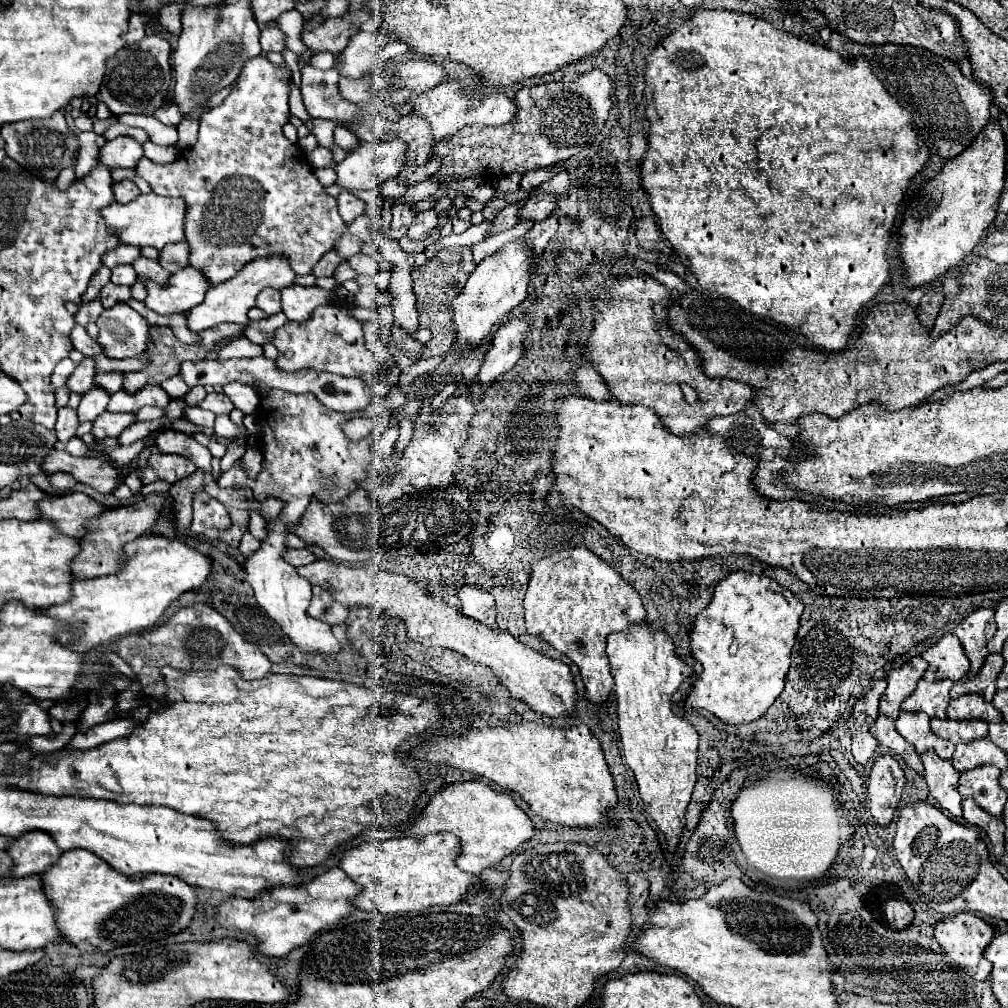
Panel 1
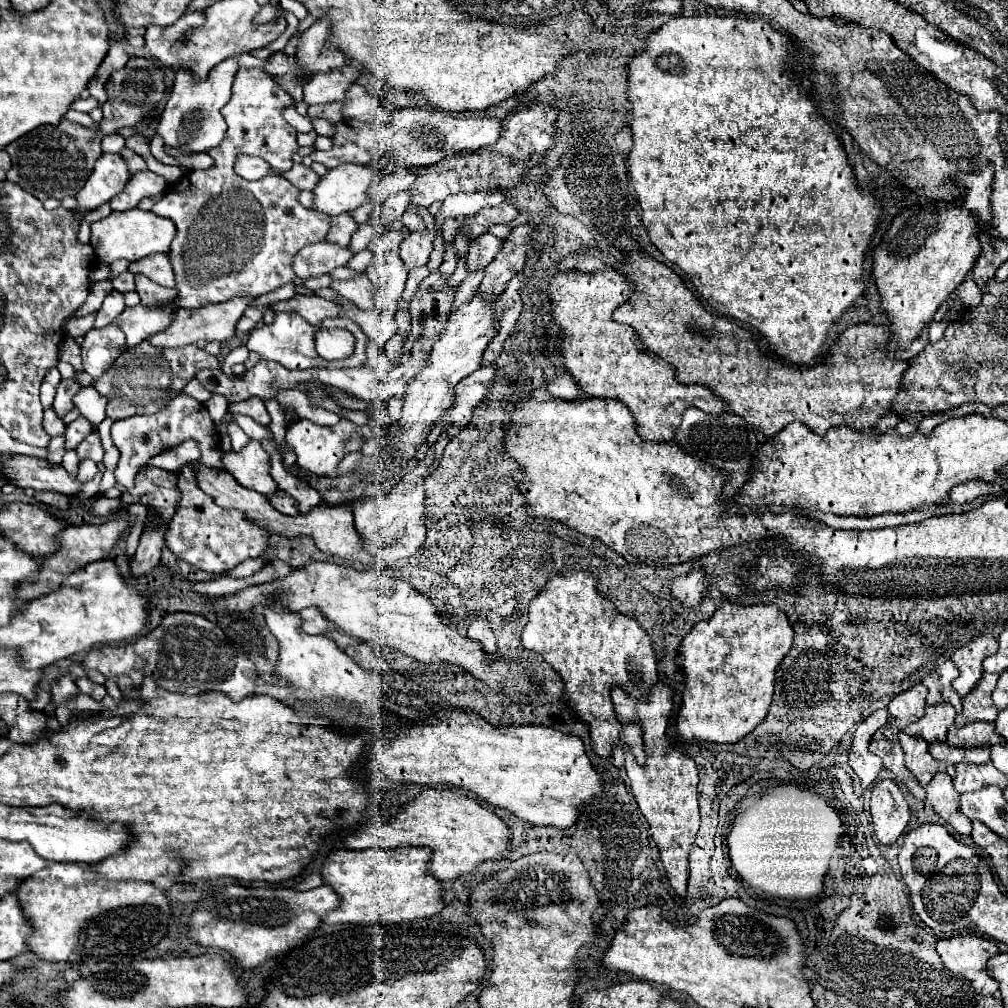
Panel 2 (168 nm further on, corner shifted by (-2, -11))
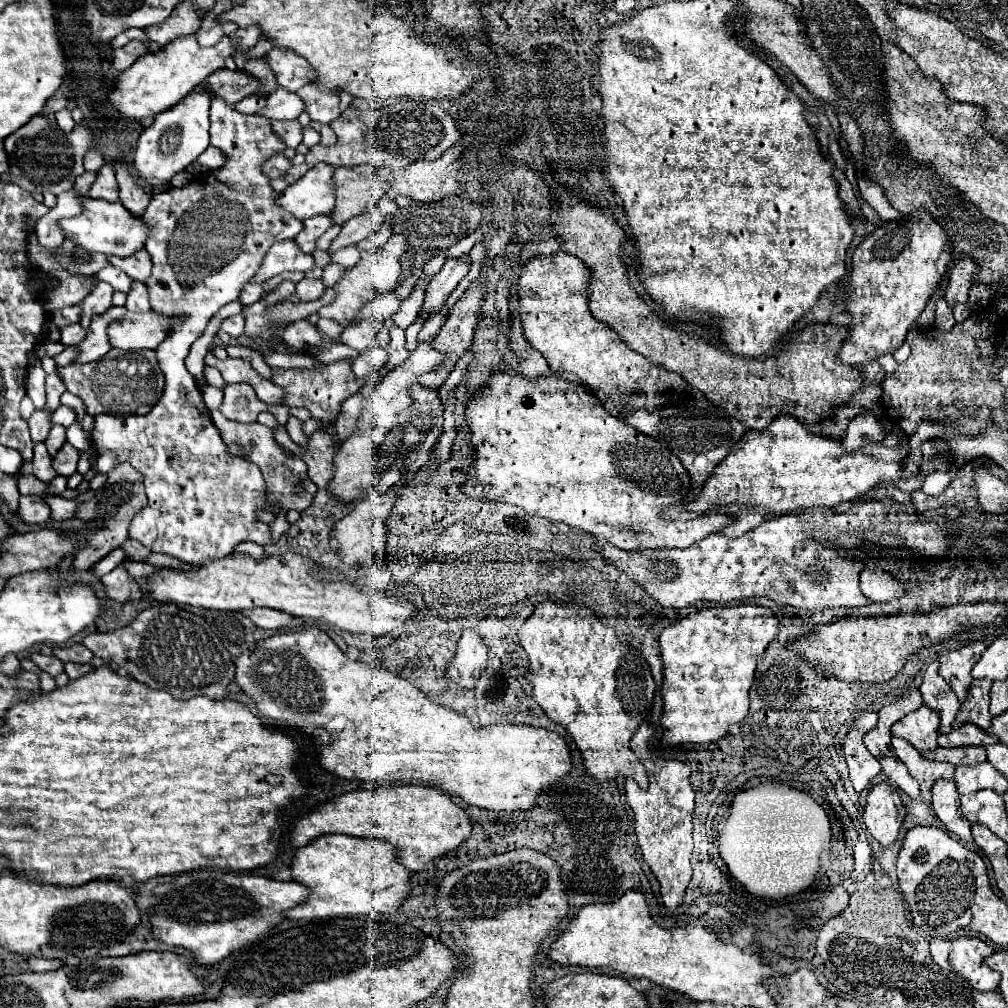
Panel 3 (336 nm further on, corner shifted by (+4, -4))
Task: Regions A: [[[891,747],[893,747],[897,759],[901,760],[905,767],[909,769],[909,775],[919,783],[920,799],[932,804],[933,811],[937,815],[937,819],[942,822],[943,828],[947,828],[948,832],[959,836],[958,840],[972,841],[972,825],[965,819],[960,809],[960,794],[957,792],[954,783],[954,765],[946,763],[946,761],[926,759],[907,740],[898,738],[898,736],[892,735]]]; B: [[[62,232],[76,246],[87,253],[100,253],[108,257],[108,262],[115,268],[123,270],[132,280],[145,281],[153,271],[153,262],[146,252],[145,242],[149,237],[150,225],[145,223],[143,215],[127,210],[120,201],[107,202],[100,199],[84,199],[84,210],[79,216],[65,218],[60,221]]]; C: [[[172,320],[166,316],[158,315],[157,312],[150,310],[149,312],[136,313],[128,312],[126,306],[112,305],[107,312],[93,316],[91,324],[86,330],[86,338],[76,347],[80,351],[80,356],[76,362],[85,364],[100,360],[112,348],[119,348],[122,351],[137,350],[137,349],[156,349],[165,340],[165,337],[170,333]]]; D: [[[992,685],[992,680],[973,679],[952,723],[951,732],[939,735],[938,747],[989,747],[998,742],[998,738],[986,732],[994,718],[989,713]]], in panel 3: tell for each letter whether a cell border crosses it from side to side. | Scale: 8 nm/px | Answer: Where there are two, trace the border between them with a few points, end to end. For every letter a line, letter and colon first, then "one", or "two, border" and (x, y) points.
A: two, border (953, 781), (938, 778), (931, 786), (930, 802)
B: two, border (143, 249), (138, 249), (130, 255), (119, 256), (112, 254), (108, 257)
C: two, border (127, 311), (107, 329), (108, 341), (112, 347)
D: two, border (952, 727), (971, 722), (985, 731)

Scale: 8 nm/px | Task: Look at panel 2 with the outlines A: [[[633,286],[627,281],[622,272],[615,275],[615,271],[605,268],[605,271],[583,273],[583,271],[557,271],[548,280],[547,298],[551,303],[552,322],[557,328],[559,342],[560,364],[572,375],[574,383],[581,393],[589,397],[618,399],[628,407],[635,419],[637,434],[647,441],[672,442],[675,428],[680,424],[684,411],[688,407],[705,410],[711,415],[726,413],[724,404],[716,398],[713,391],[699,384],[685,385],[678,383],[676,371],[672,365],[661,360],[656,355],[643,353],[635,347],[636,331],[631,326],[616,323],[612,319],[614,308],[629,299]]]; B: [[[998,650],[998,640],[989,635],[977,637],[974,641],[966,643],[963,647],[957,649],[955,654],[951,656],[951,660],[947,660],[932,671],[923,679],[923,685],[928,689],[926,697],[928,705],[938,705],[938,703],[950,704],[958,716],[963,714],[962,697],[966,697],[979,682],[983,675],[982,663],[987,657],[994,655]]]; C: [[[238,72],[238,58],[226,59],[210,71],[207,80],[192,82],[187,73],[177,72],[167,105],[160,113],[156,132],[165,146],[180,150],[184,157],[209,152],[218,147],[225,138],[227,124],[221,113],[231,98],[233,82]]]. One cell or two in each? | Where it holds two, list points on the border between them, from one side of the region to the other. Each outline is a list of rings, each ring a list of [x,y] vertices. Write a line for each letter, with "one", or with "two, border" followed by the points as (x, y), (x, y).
A: one
B: two, border (952, 660), (958, 672), (951, 685), (961, 698)
C: one

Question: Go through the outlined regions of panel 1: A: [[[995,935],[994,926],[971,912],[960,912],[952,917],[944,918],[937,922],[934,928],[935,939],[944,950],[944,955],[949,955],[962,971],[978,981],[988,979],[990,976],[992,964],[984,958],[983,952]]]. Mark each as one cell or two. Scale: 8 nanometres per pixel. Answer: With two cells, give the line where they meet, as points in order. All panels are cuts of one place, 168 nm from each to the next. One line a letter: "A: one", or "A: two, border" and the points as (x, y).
A: one

